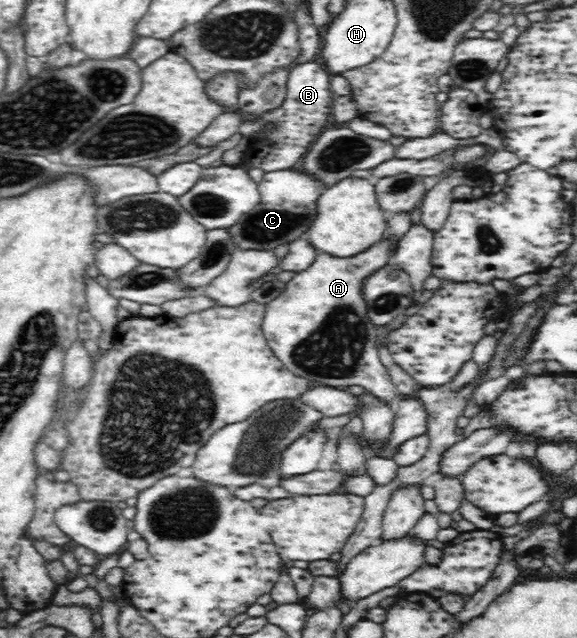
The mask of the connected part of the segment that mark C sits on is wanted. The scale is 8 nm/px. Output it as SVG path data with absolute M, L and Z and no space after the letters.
M292 167L284 171L266 172L257 187L261 195L260 203L231 228L226 228L230 229L238 249L274 251L281 244L289 244L306 233L306 227L310 227L310 221L314 219L316 199L324 188L321 183Z

